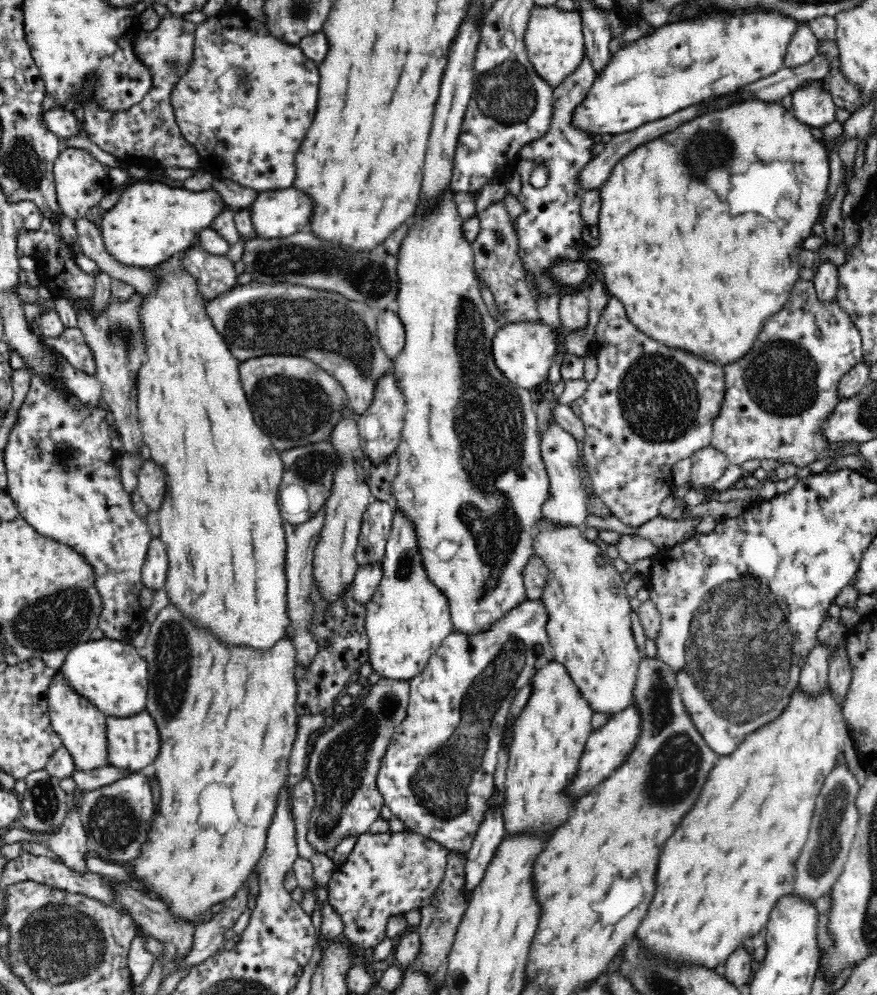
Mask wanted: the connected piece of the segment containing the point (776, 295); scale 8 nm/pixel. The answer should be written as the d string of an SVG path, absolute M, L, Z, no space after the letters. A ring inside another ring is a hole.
M761 100L741 101L736 103L736 106L730 106L730 108L724 108L724 110L716 110L716 112L704 114L704 116L700 116L696 120L690 120L690 122L678 126L672 132L666 132L666 134L662 134L662 136L658 136L658 138L654 138L650 142L644 142L644 144L631 150L630 154L620 158L620 162L612 167L610 176L599 188L598 245L596 247L589 246L582 256L587 261L593 259L598 260L602 264L606 289L612 296L622 301L628 313L628 319L640 331L647 333L652 339L659 340L660 343L690 349L693 353L699 353L700 356L708 357L709 360L718 360L724 365L730 364L732 361L740 360L744 353L748 352L748 349L756 340L756 335L764 326L764 321L784 306L785 300L792 290L792 285L799 279L798 271L801 264L798 255L800 250L802 250L802 242L809 236L812 236L811 228L814 219L820 213L820 206L826 197L825 192L828 188L829 175L828 152L825 152L823 144L820 144L815 139L811 133L811 127L800 122L791 109L782 107L780 103ZM774 155L778 160L796 162L794 164L794 176L796 176L796 182L800 186L798 214L796 214L796 218L792 218L792 222L788 222L780 230L778 230L778 226L776 228L772 226L772 230L766 230L766 226L746 226L746 218L744 220L742 218L734 218L730 214L730 208L728 208L728 202L726 202L726 194L734 188L734 184L730 182L730 172L734 172L736 168L742 170L742 166L750 168L752 162L768 162L770 164L770 156Z

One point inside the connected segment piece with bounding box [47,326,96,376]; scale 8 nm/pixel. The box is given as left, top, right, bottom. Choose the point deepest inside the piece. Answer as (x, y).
(72, 345)

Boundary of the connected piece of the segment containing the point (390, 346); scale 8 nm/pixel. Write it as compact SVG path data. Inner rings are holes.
M392 308L385 309L377 315L377 332L380 344L390 359L394 359L402 352L405 340L406 329L400 319L400 315Z

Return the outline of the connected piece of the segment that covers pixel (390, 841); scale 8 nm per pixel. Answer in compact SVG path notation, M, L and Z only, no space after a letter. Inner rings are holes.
M406 827L393 833L360 833L354 851L346 862L339 866L327 884L328 901L340 912L344 920L344 937L358 951L360 958L367 948L375 948L386 938L386 926L392 916L404 916L410 910L434 907L436 891L444 881L448 865L448 852L439 842L428 839L419 832Z

